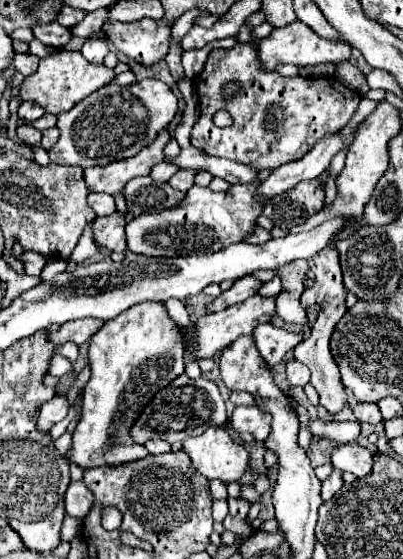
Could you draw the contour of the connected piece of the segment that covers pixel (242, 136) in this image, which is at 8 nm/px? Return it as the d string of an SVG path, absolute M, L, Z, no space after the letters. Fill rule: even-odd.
M238 43L232 49L212 49L206 61L206 67L200 75L194 77L194 87L198 91L200 97L200 119L196 121L194 129L192 129L192 145L198 147L200 151L214 155L214 157L226 157L232 159L236 163L244 163L248 167L258 169L270 169L274 171L276 167L280 167L282 163L300 159L306 151L312 149L312 145L328 135L328 133L336 133L342 127L346 127L352 119L352 115L358 109L360 103L360 93L348 89L346 85L342 85L338 79L312 79L312 77L282 77L276 71L266 71L260 63L258 63L258 53L256 49L252 49L248 43ZM228 81L238 81L242 85L240 95L236 95L234 99L224 99L222 97L222 87ZM216 111L228 111L232 117L232 125L230 127L216 127L212 117Z

